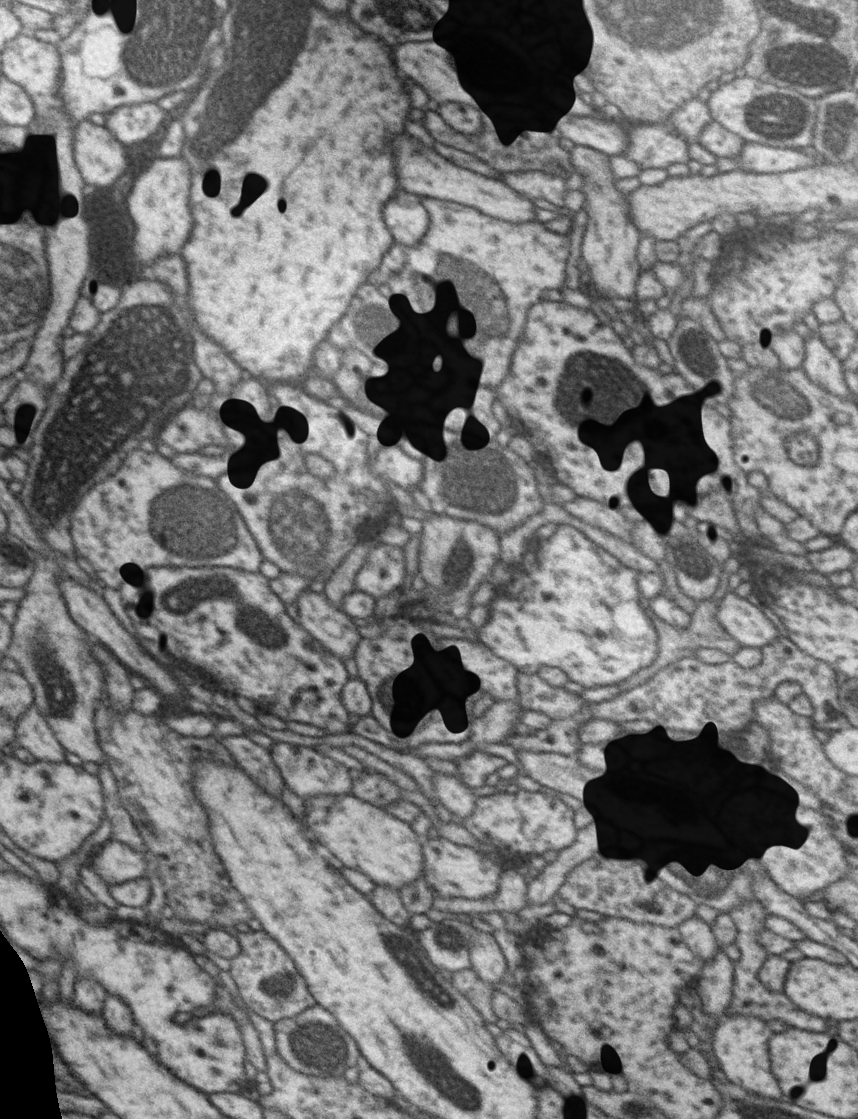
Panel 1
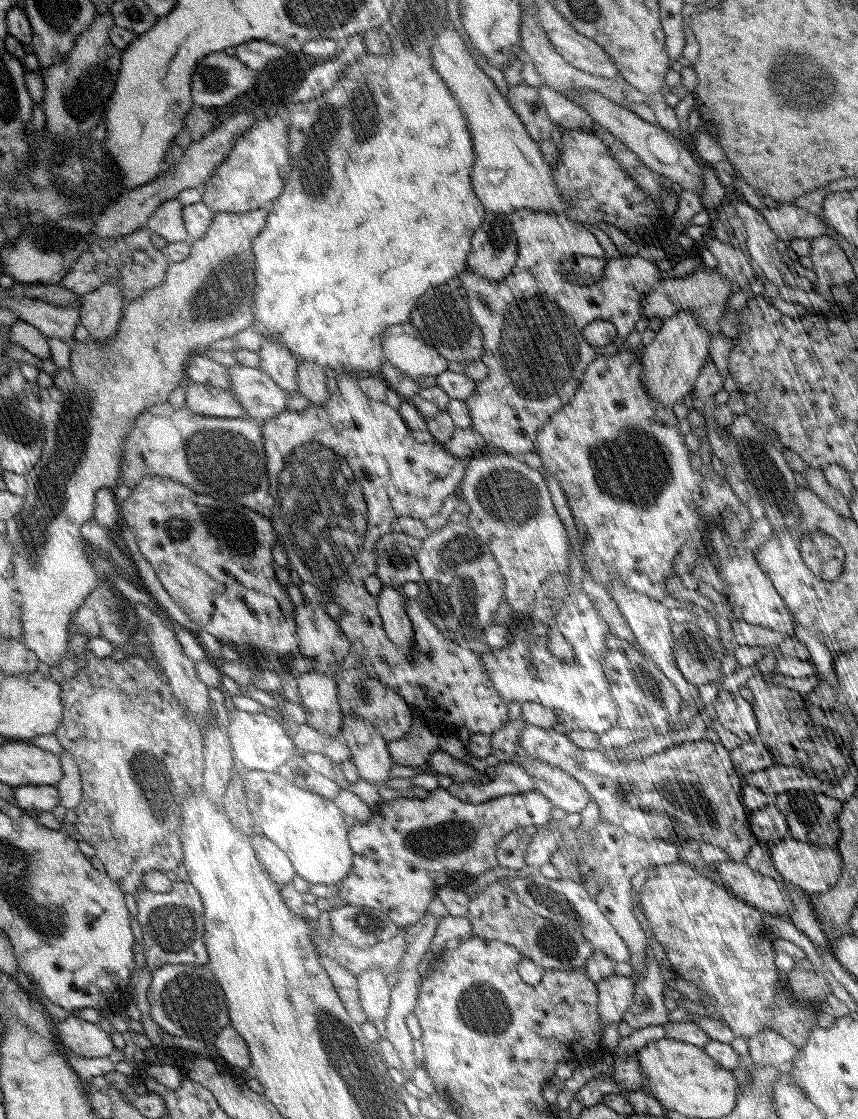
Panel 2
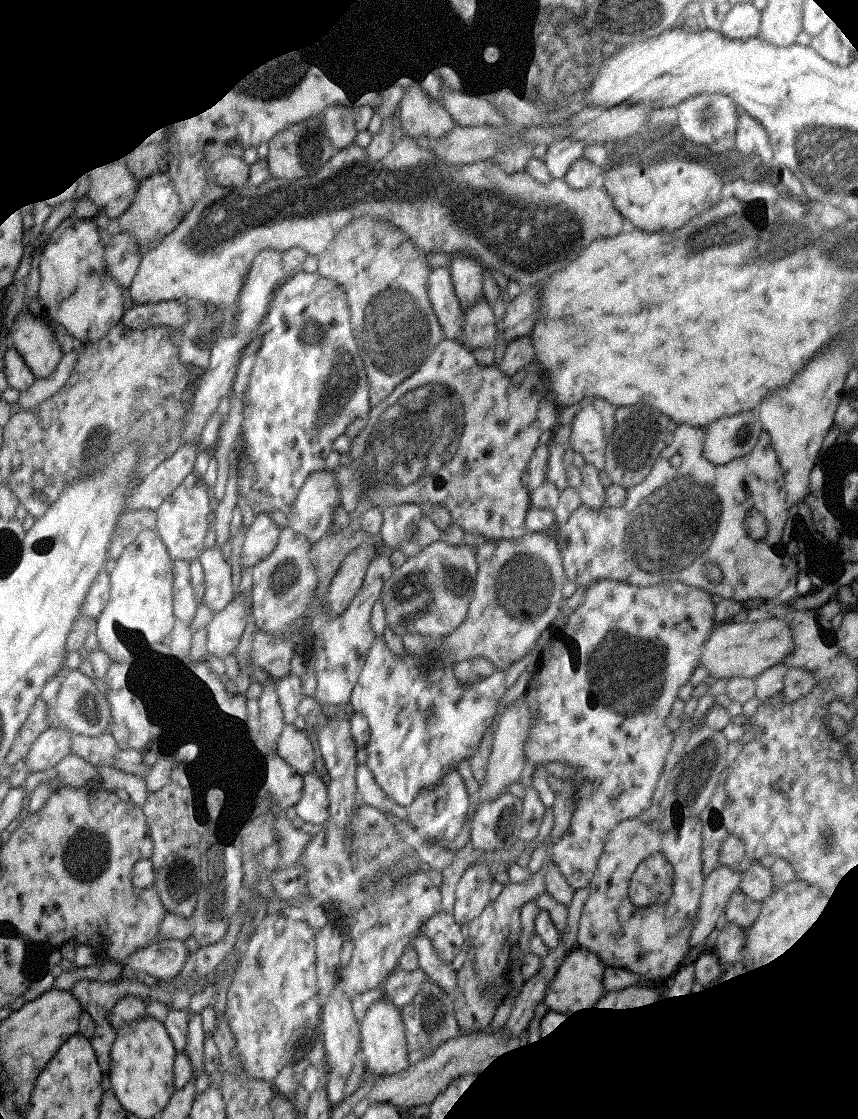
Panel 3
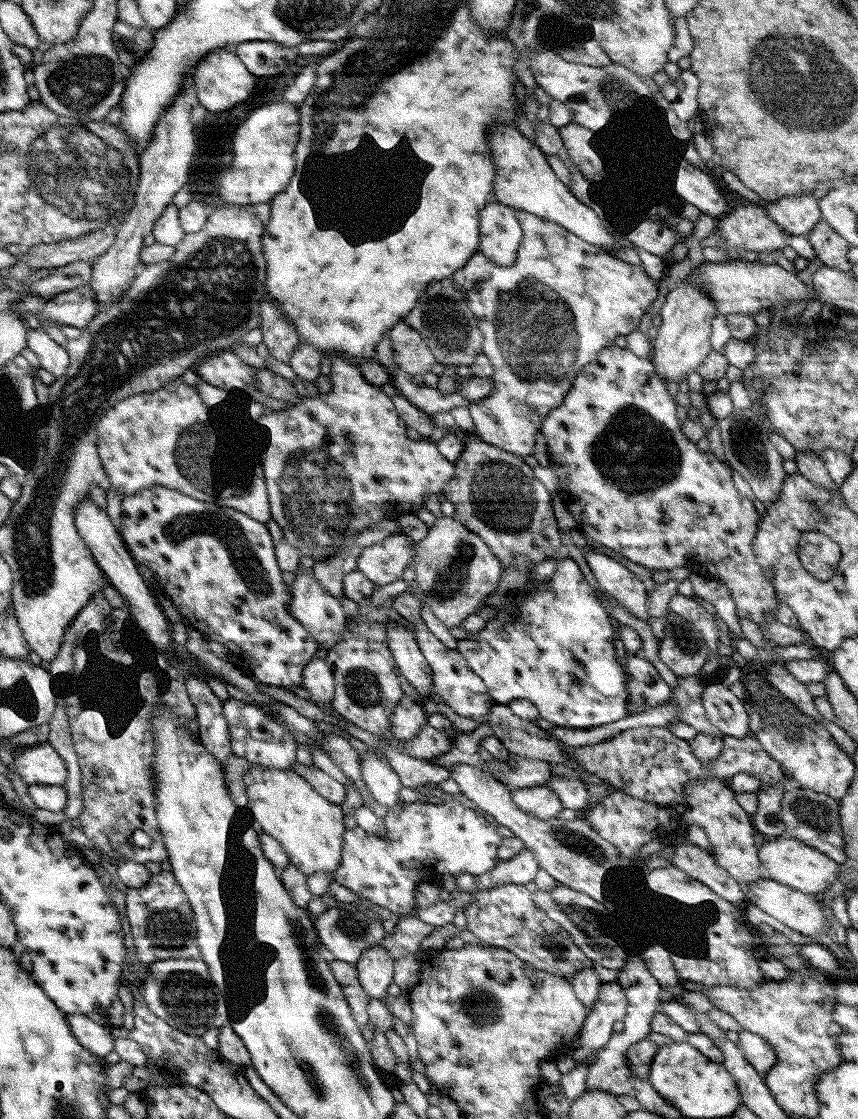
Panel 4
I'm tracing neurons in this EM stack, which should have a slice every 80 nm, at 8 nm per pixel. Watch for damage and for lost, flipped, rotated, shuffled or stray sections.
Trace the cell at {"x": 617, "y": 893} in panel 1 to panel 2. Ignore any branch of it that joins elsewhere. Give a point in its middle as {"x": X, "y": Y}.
{"x": 496, "y": 914}

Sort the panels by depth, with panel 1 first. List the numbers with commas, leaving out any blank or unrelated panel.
1, 4, 3, 2

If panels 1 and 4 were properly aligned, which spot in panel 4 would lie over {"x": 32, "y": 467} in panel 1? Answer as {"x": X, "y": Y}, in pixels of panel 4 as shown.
{"x": 73, "y": 361}

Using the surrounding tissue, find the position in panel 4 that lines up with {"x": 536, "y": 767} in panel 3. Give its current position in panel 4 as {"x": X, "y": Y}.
{"x": 661, "y": 587}

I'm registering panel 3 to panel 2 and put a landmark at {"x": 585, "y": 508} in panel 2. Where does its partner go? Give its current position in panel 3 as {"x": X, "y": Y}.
{"x": 559, "y": 660}

